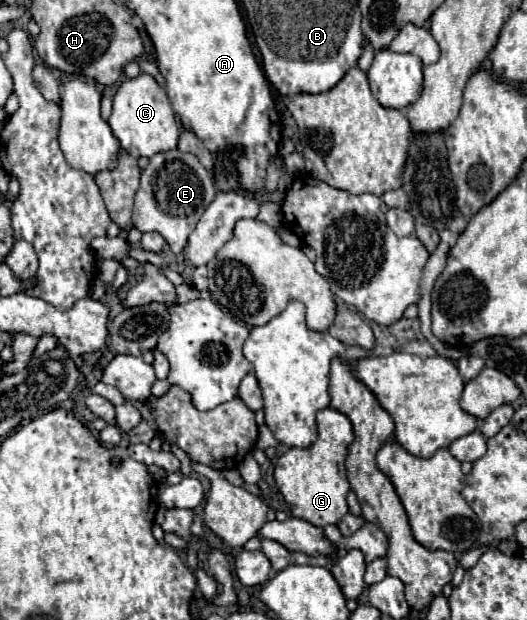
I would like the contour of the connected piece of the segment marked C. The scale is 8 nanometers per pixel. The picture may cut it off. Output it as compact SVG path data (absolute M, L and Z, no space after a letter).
M140 73L134 79L124 79L114 95L112 115L108 119L114 137L120 141L120 147L134 159L138 157L152 157L160 151L176 149L180 127L174 117L172 103L166 91L156 83L154 77Z

